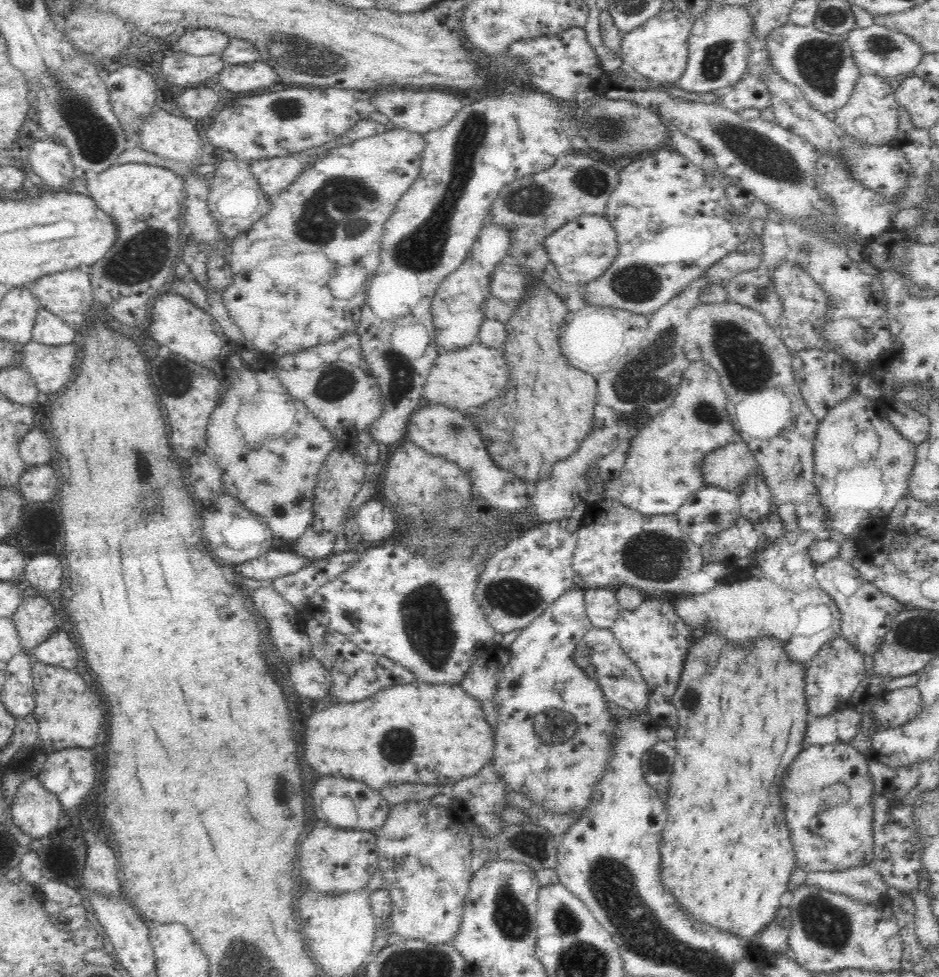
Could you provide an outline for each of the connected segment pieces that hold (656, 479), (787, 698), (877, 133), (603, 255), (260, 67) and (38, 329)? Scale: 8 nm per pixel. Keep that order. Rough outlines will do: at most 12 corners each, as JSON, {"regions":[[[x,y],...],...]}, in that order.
{"regions":[[[691,361],[603,498],[676,514],[705,457],[737,439],[727,394]],[[693,638],[660,882],[740,938],[796,868],[806,664]],[[861,75],[832,117],[851,137],[888,145],[898,129],[892,82]],[[582,215],[545,240],[557,280],[596,280],[619,252],[605,215]],[[264,61],[225,63],[214,85],[230,92],[278,86]],[[40,308],[32,332],[38,344],[77,342],[79,333],[59,316]]]}

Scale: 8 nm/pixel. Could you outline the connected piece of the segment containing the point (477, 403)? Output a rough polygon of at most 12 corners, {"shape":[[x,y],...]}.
{"shape":[[502,348],[440,352],[423,403],[472,410],[508,384]]}

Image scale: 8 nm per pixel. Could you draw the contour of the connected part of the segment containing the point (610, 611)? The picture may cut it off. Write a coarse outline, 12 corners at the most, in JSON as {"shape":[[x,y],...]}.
{"shape":[[615,590],[586,591],[593,628],[608,629],[621,608]]}

